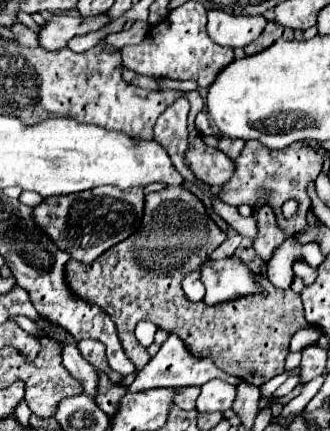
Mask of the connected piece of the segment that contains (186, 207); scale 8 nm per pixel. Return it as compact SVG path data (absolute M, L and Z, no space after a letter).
M183 185L165 187L145 197L143 221L139 229L133 233L133 237L127 237L119 245L111 247L101 257L97 257L97 261L89 265L69 259L69 263L65 265L65 281L71 293L75 293L79 299L87 303L101 307L113 319L113 323L117 325L117 333L123 343L123 349L137 369L145 367L145 363L149 361L149 353L145 351L145 347L139 345L133 331L141 319L147 319L157 327L165 329L167 333L177 335L191 351L191 355L201 359L209 357L219 369L259 387L285 371L289 339L297 331L307 327L307 321L303 317L303 303L299 293L291 289L277 289L275 285L269 285L265 277L261 277L261 283L265 285L265 293L257 293L257 297L243 297L241 301L228 301L213 306L189 301L181 289L183 277L189 275L189 271L201 271L201 265L209 261L209 253L213 253L225 239L227 235L215 225L215 221L207 215L203 203L191 191L187 191Z

